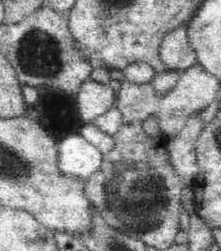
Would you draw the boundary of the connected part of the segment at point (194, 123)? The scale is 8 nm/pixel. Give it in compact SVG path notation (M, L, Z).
M195 113L193 117L189 117L185 128L181 129L174 138L170 138L166 145L170 158L169 164L175 168L175 172L182 177L187 186L192 186L198 174L196 148L203 128L201 113Z

